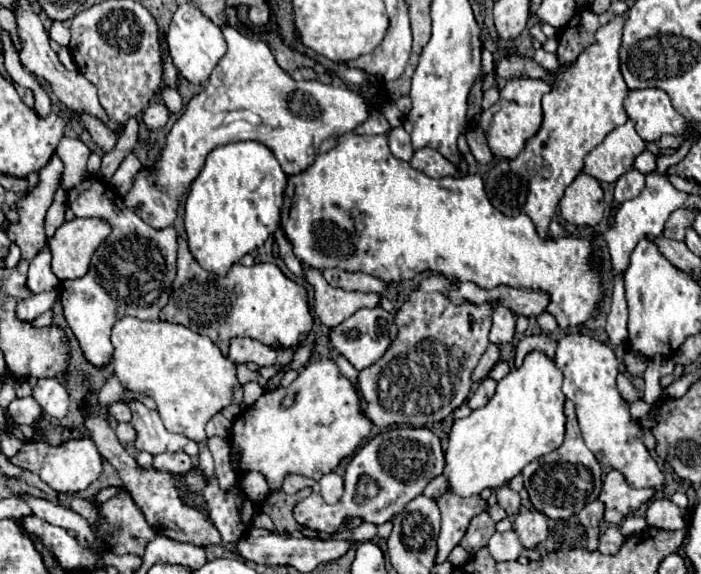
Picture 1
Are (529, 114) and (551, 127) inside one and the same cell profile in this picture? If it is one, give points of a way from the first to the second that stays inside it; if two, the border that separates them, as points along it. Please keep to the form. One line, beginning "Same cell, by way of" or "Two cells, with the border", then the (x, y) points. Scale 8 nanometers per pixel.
Two cells, with the border (496, 159), (515, 159), (520, 154), (520, 151), (524, 150), (528, 139), (536, 135), (543, 119), (541, 100), (545, 94), (552, 90), (552, 86)

